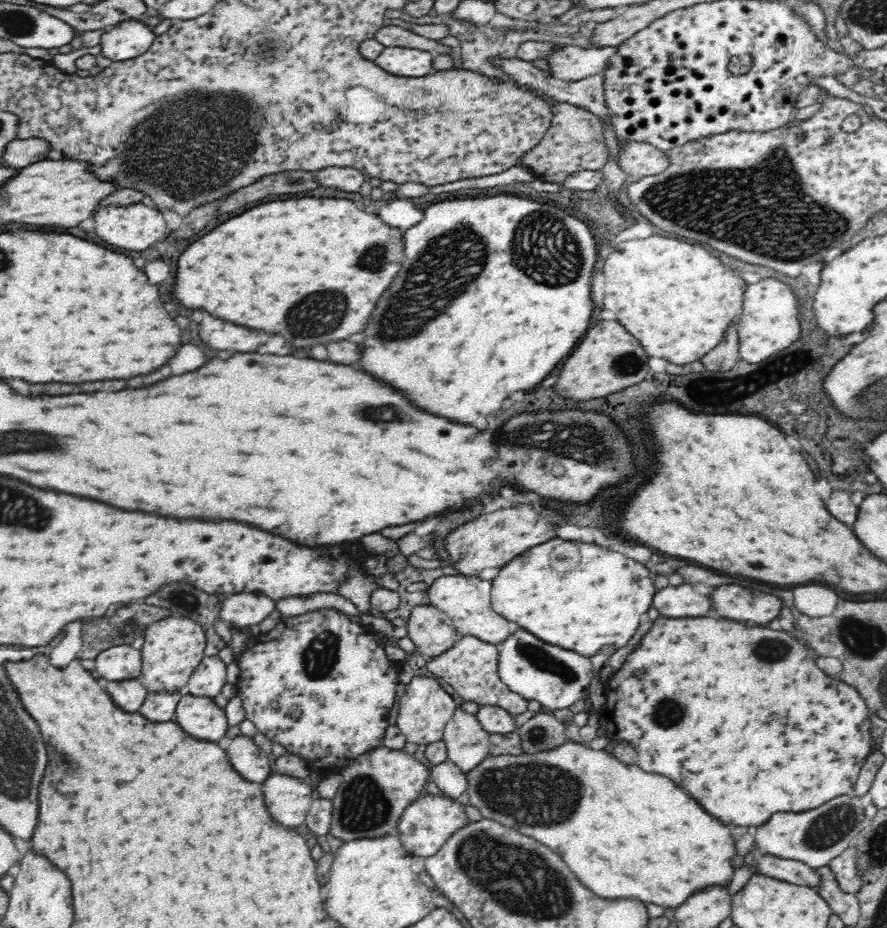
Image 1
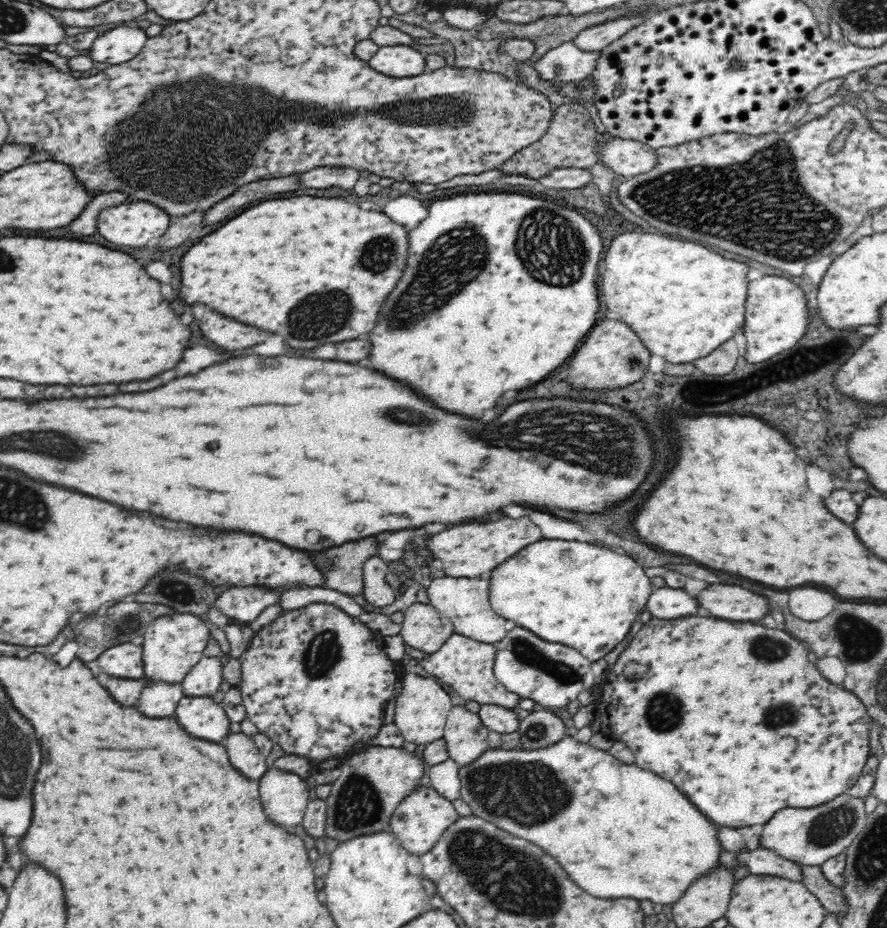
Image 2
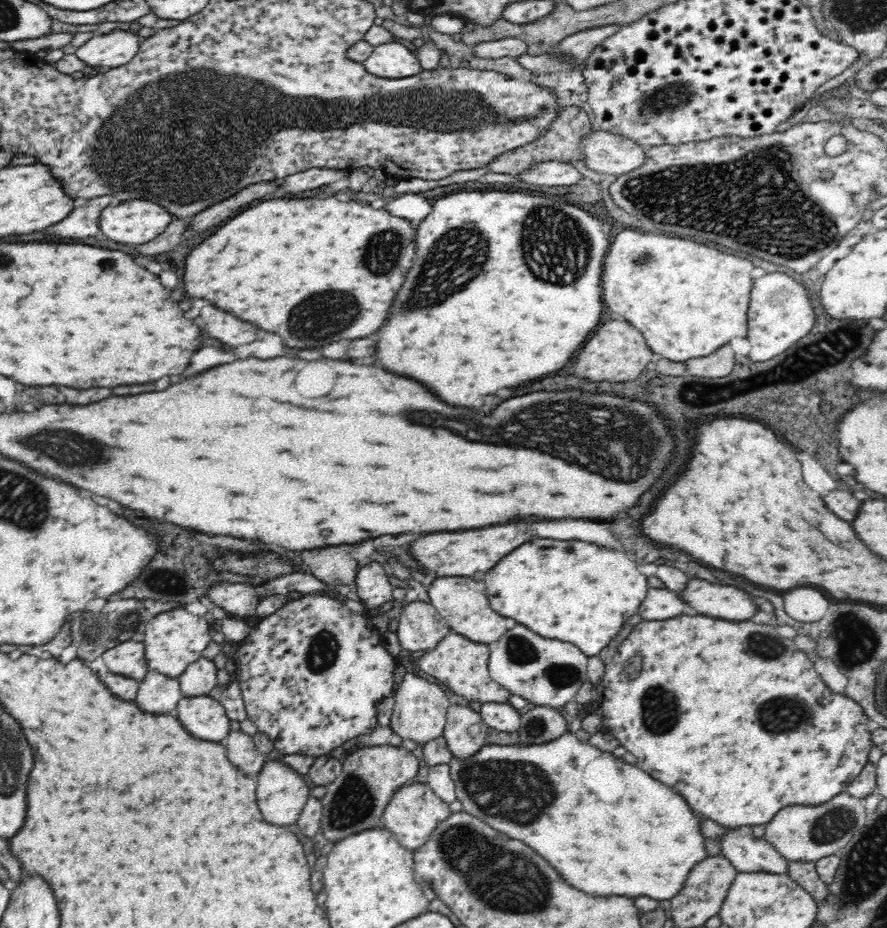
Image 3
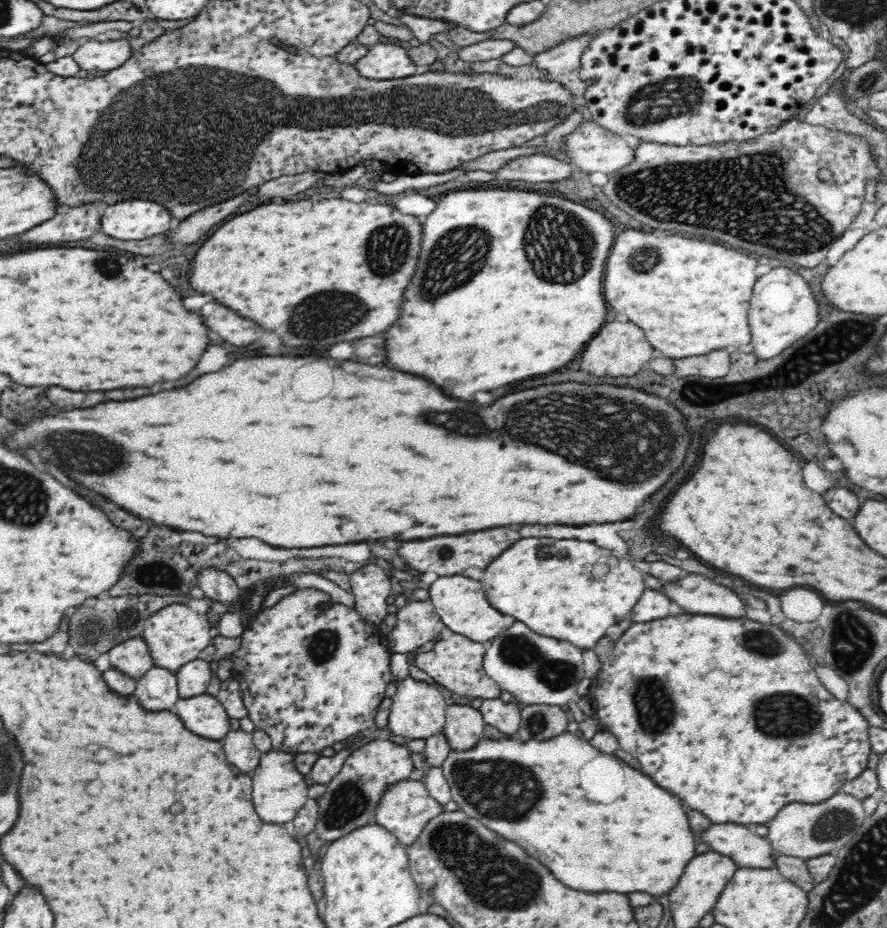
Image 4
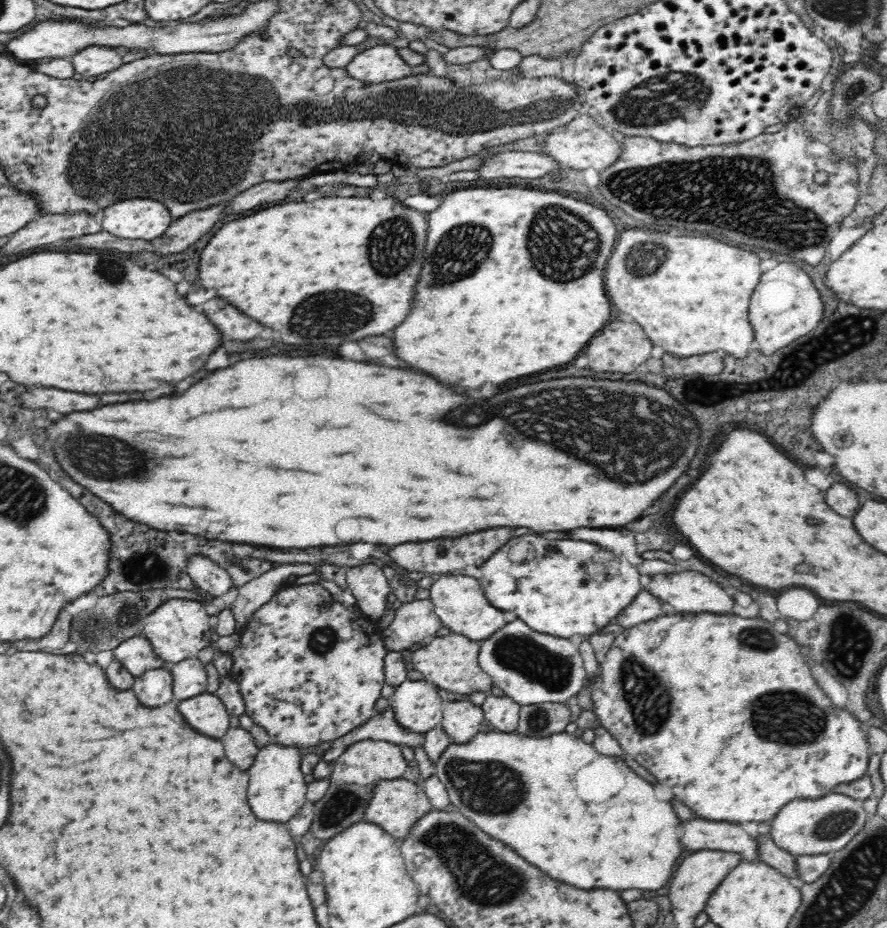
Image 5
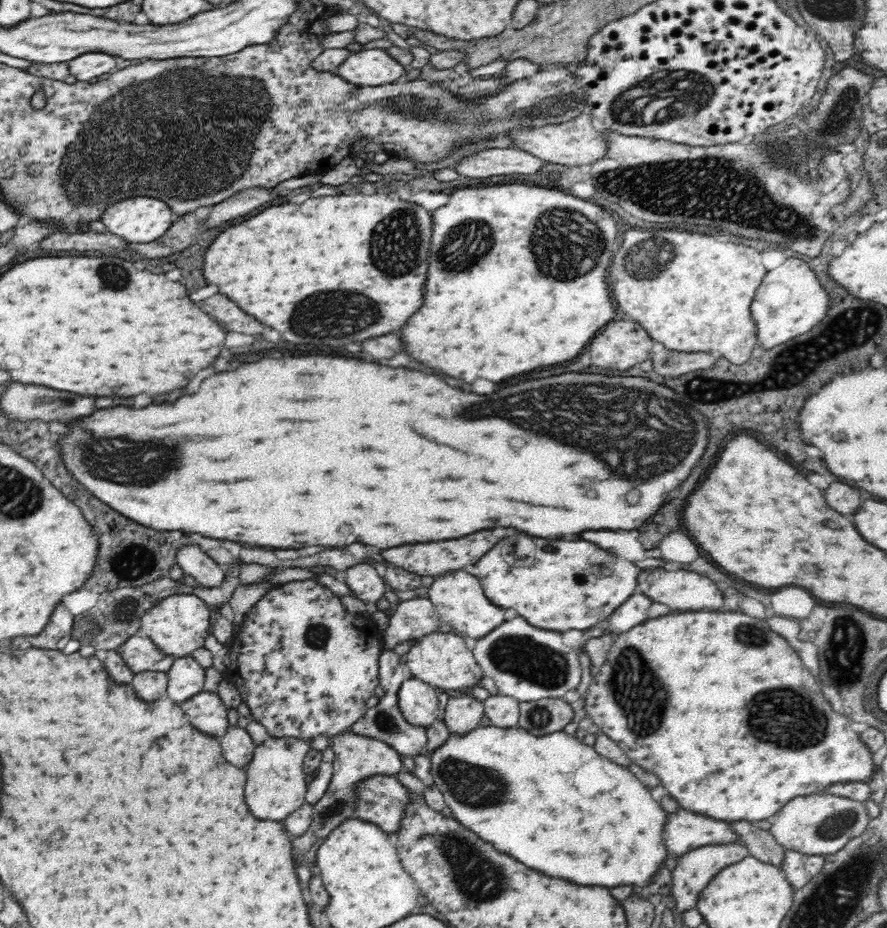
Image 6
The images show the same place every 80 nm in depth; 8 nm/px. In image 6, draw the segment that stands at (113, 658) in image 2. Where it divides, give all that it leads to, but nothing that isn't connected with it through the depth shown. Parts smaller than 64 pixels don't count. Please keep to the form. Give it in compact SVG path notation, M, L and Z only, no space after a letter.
M131 636L120 650L121 658L132 672L160 671L168 672L175 658L170 658L160 651L148 637Z

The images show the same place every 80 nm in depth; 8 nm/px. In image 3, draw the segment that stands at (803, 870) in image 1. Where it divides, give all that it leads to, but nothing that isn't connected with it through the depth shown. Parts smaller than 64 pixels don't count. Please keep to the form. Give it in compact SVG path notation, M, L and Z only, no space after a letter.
M728 829L718 841L723 856L738 872L769 872L788 875L789 861L763 837L742 834L740 829Z

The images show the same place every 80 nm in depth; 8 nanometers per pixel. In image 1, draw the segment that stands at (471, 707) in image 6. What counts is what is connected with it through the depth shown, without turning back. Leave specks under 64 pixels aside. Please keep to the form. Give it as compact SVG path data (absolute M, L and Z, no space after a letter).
M456 708L455 716L443 732L447 758L468 773L491 756L488 732L482 729L475 715Z

